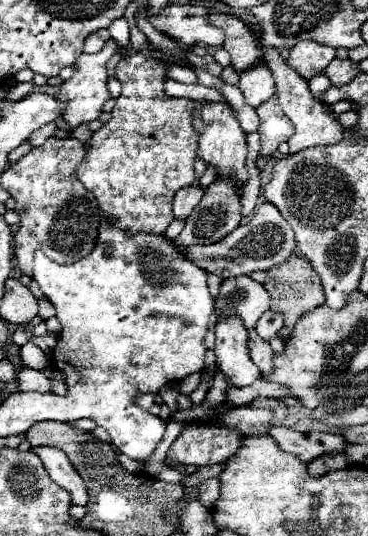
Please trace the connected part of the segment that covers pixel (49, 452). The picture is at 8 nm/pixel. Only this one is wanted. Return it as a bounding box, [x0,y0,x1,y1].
[31,447,89,505]

